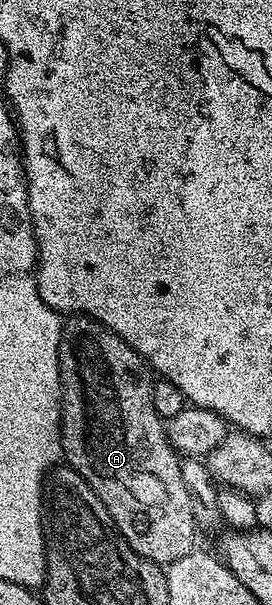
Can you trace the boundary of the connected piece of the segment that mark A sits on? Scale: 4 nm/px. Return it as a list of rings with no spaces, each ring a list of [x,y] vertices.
[[[71,315],[66,318],[63,337],[59,341],[59,392],[61,394],[59,431],[63,442],[62,456],[65,458],[66,464],[77,470],[89,488],[101,499],[101,503],[107,509],[110,524],[115,526],[126,545],[144,561],[152,561],[157,566],[166,567],[192,551],[191,540],[195,537],[197,518],[191,507],[192,499],[189,491],[182,483],[180,454],[176,453],[174,447],[169,443],[164,418],[159,417],[157,411],[153,411],[153,399],[151,398],[153,381],[152,378],[147,378],[147,373],[149,374],[149,369],[143,358],[133,351],[133,347],[126,345],[118,335],[106,329],[101,322],[92,321],[90,317],[82,315]]]

